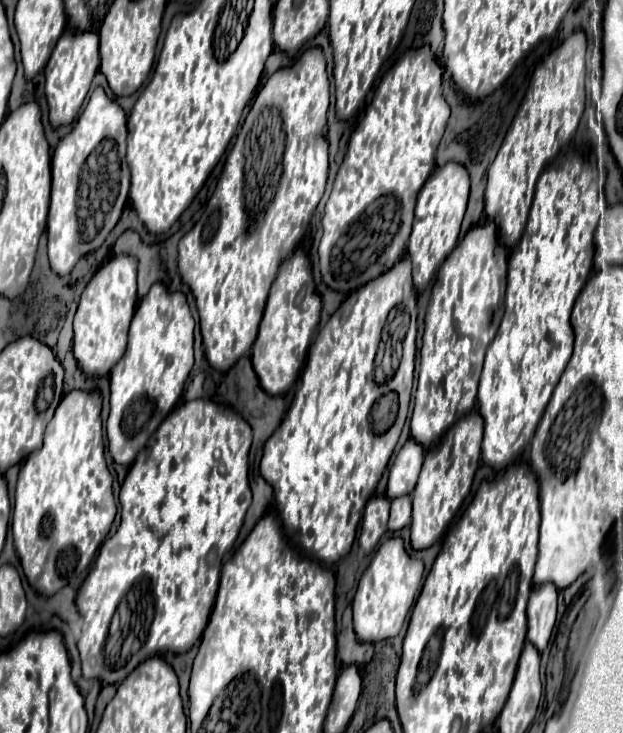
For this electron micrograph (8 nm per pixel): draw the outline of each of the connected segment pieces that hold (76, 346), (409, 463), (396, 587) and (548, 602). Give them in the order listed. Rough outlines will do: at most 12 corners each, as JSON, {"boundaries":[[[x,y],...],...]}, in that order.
{"boundaries":[[[137,261],[99,267],[75,313],[73,355],[107,377],[137,309]],[[413,439],[397,453],[389,499],[413,493],[425,449]],[[385,541],[359,581],[361,643],[399,635],[423,587],[421,559]],[[533,587],[527,641],[543,651],[557,621],[557,587]]]}

